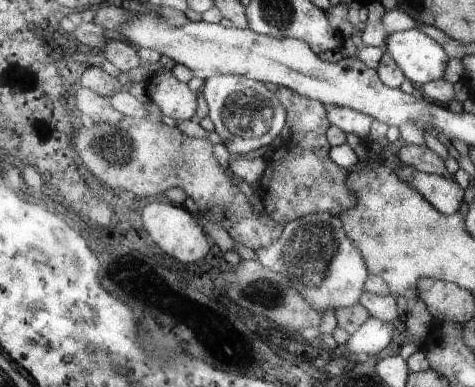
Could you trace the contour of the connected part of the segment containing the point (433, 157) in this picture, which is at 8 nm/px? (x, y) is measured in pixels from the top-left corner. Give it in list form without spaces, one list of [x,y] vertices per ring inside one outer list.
[[[404,145],[396,152],[396,156],[404,166],[414,166],[416,169],[428,173],[454,176],[446,170],[442,158],[426,145]]]

